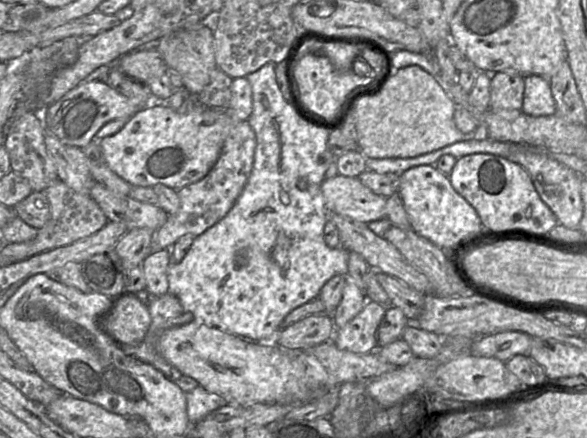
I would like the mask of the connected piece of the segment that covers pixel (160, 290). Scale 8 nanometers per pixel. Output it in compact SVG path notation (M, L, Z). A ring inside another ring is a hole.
M163 249L150 253L142 262L148 293L161 296L168 293L167 269L171 263L171 250Z

